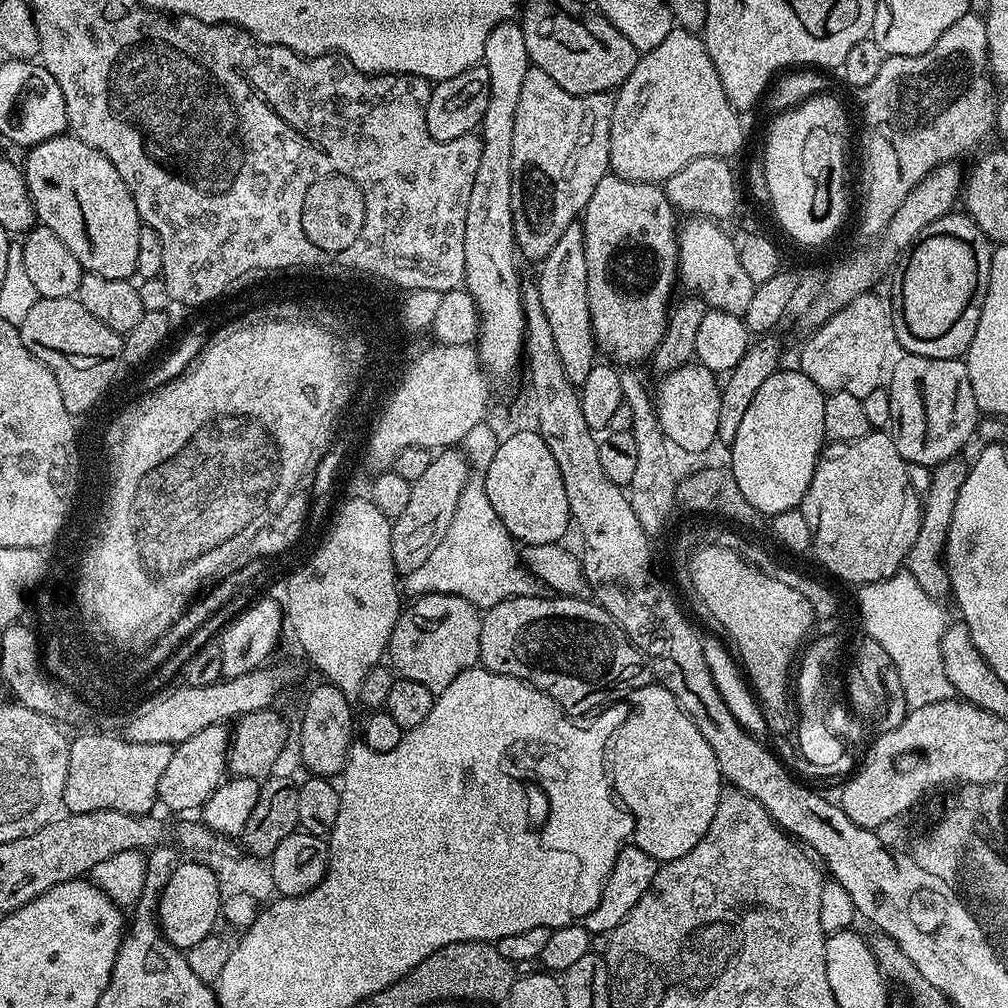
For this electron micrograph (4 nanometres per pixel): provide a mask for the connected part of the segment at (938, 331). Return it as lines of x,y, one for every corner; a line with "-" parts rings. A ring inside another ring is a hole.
960,210
948,212
924,228
922,235
907,253
908,265
905,266
904,277
900,280
900,316
892,316
895,343
900,343
907,355
955,360
967,353
974,338
974,330
978,330
978,318
982,318
992,250
993,245
984,231
973,222
971,216
-
971,300
972,313
964,316

